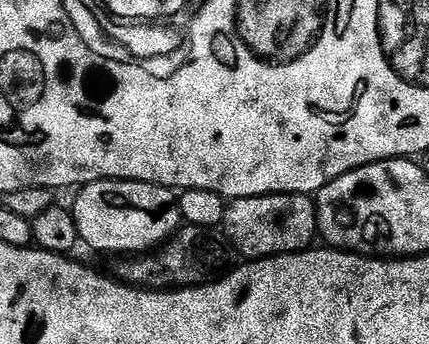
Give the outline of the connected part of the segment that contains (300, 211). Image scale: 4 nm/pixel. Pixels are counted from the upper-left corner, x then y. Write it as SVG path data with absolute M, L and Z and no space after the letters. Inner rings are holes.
M264 194L254 198L234 198L225 207L224 230L228 245L234 251L237 249L245 260L274 258L276 254L297 254L300 250L310 249L314 245L313 238L318 237L317 204L308 194Z

